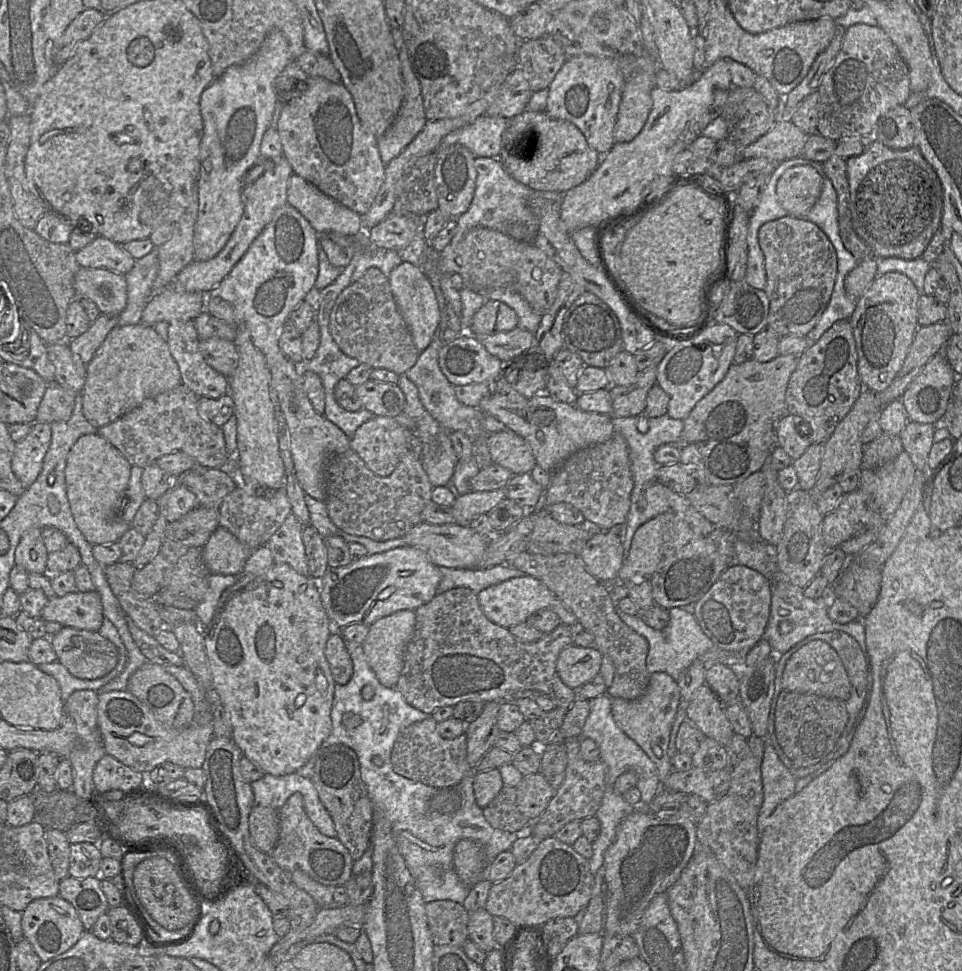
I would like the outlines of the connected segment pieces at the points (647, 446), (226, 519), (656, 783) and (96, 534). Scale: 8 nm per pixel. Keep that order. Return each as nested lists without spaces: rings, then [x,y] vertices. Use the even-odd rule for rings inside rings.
[[[644,413],[638,416],[612,418],[615,431],[621,434],[628,444],[630,468],[634,482],[631,493],[631,505],[626,517],[626,522],[624,523],[625,537],[623,540],[623,560],[628,556],[636,530],[657,515],[671,511],[669,502],[664,496],[664,485],[657,479],[657,470],[660,465],[654,459],[654,452],[663,444],[680,444],[681,434],[684,428],[684,420],[674,419],[669,417],[668,414],[664,414],[660,417],[648,417],[648,430],[646,432],[641,432],[638,429],[638,424],[640,417],[643,416],[645,416]],[[641,495],[645,497],[647,502],[643,510],[638,509],[638,500]]]
[[[238,485],[219,506],[219,527],[232,533],[242,544],[251,549],[265,545],[291,513],[285,488],[246,488]],[[268,495],[268,496],[261,496]]]
[[[607,692],[589,700],[590,712],[582,728],[581,735],[594,740],[597,744],[600,760],[607,767],[607,786],[613,785],[624,772],[634,771],[638,778],[636,787],[641,792],[641,802],[649,805],[662,787],[657,766],[641,747],[617,726],[612,715],[611,703],[612,698]]]
[[[98,432],[80,437],[68,453],[66,490],[77,528],[91,545],[118,542],[131,524],[119,518],[128,487],[130,463]]]

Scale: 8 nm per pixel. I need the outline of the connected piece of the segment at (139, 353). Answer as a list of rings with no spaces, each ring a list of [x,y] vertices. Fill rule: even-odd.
[[[141,322],[116,326],[86,365],[86,380],[82,391],[83,414],[93,427],[99,429],[119,419],[144,400],[172,390],[180,384],[181,375],[178,365],[170,353],[167,342],[158,335],[153,326]]]

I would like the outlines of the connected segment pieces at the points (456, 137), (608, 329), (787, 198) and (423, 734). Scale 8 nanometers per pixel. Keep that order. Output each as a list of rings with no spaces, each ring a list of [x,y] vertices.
[[[483,114],[474,122],[444,136],[435,153],[454,144],[467,147],[480,157],[497,157],[502,147],[502,135],[509,119]]]
[[[584,291],[568,309],[562,325],[563,347],[578,354],[584,365],[605,369],[623,350],[622,331],[615,313],[595,294]]]
[[[810,165],[788,168],[779,178],[776,195],[790,216],[805,217],[817,202],[822,191],[822,178]]]
[[[430,716],[400,732],[393,746],[391,764],[395,773],[408,779],[439,790],[454,790],[464,777],[474,773],[466,755],[466,732],[453,739],[442,738],[437,731],[437,721]]]

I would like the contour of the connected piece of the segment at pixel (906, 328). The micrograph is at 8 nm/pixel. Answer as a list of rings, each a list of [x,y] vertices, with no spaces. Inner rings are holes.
[[[887,272],[877,276],[863,295],[849,318],[858,355],[858,374],[866,389],[884,391],[901,370],[904,360],[920,327],[918,302],[921,293],[906,275]]]

